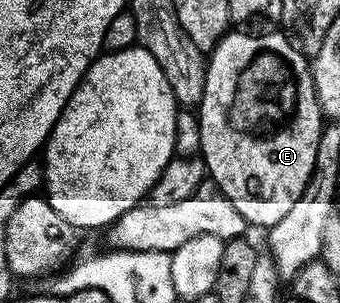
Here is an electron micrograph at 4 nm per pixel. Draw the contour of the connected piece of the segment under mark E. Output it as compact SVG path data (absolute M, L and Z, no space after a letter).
M229 30L214 46L207 61L204 73L206 74L206 86L202 90L202 98L198 105L198 117L200 121L200 151L207 175L211 183L220 187L222 194L234 202L234 210L242 214L242 218L253 229L261 228L267 230L273 228L278 222L282 222L282 217L294 207L294 202L306 190L306 182L314 170L314 154L318 154L318 138L322 127L322 113L320 103L314 90L312 81L312 69L309 57L303 56L286 37L280 32L264 32L261 36L251 36L248 32L235 32Z

